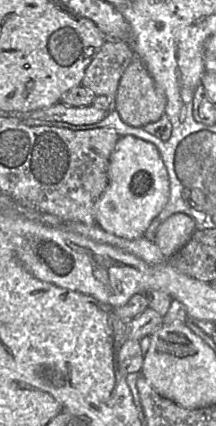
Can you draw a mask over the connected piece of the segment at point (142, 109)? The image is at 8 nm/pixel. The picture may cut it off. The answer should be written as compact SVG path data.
M135 57L120 79L112 109L118 112L124 123L143 128L146 124L155 122L165 115L165 107L165 94L155 84L144 63L139 57Z

